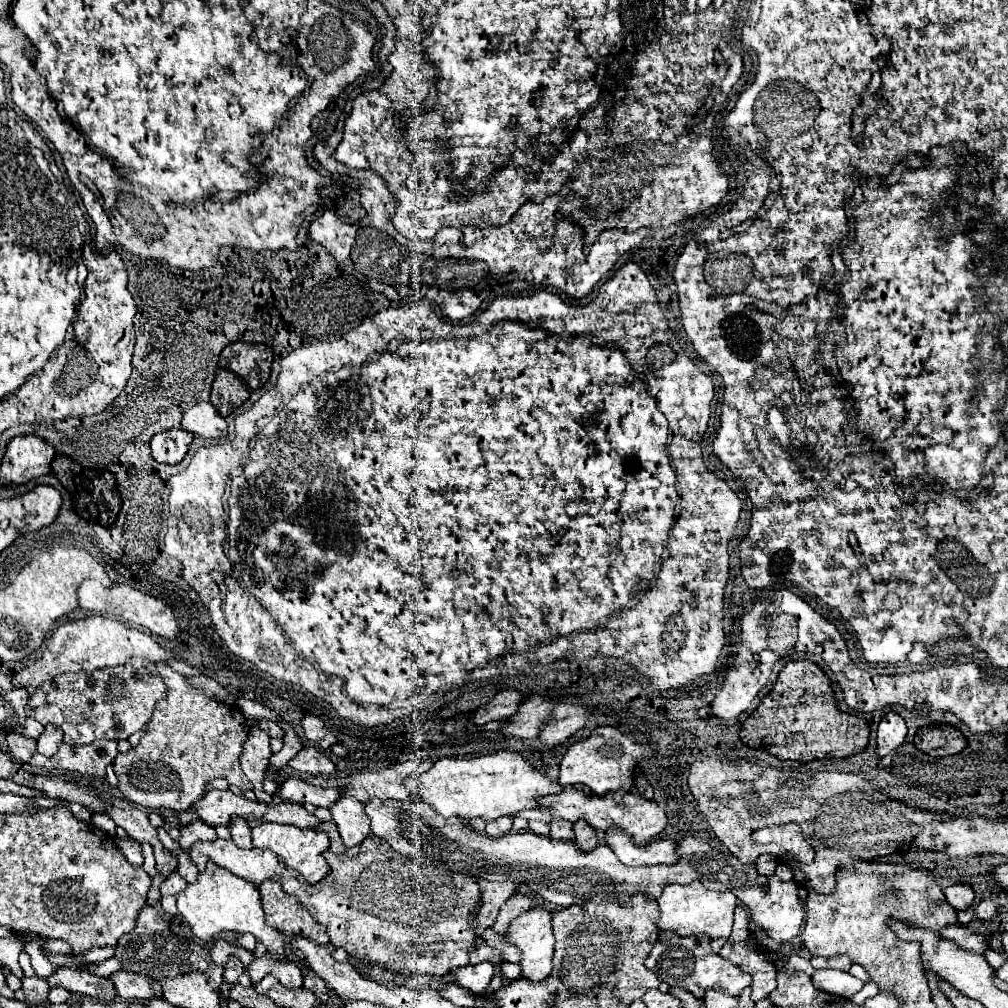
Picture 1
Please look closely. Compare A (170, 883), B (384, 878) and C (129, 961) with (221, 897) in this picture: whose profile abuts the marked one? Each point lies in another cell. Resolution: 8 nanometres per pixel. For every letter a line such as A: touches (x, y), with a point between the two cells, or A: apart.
A: touches (182, 890)
B: touches (229, 871)
C: touches (203, 940)

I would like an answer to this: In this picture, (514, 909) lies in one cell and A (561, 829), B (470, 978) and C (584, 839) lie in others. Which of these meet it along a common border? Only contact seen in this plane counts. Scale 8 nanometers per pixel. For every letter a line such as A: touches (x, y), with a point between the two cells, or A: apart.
A: apart
B: apart
C: apart

